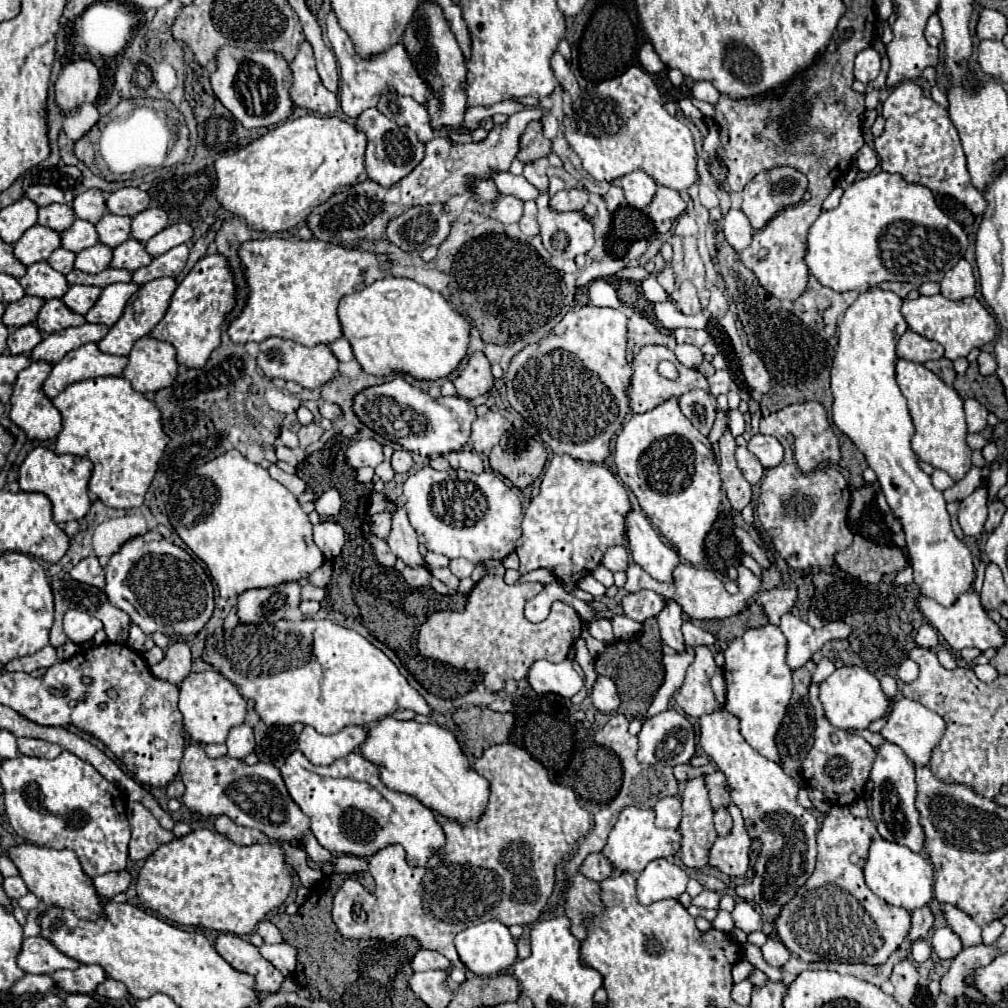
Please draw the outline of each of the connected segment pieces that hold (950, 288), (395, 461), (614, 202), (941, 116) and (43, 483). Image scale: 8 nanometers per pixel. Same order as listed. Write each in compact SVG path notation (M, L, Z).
M960 260L952 270L948 270L940 282L942 294L950 300L962 300L974 296L976 292L976 278L968 260Z
M396 450L396 452L392 454L392 468L394 468L394 472L406 474L412 466L414 466L414 462L412 462L410 452L406 452L406 450Z
M612 184L612 186L610 186L610 190L608 190L602 198L604 198L606 208L608 208L610 212L614 212L620 204L624 204L624 202L626 202L626 198L624 198L624 194L622 194L622 188L620 188L618 184Z
M916 82L898 84L884 100L882 116L886 120L886 126L884 132L874 140L874 148L880 156L880 166L884 172L902 174L906 182L922 184L934 194L954 196L976 216L984 214L986 200L970 182L966 156L956 126L950 122L950 116L942 106L924 96L922 86L918 86Z
M34 448L20 466L18 484L24 492L42 492L52 500L54 506L54 522L64 524L68 520L82 520L90 510L88 498L88 480L92 476L92 462L88 458L72 456L72 454L56 454L48 448Z

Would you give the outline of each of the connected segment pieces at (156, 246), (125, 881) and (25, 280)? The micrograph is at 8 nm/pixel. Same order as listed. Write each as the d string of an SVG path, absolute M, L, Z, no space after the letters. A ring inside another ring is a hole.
M180 222L180 224L168 226L168 228L164 228L162 232L158 232L156 236L152 236L146 242L146 250L152 256L160 256L160 254L168 252L170 248L174 248L178 244L190 242L192 240L192 234L194 234L194 230L192 230L192 226L188 222Z
M118 870L118 872L106 872L102 876L94 878L94 886L98 890L98 894L106 900L110 900L112 896L126 892L128 886L132 882L132 874L128 870Z
M48 262L32 264L26 274L20 278L20 286L28 296L38 296L44 300L62 298L70 288L66 276L56 272Z

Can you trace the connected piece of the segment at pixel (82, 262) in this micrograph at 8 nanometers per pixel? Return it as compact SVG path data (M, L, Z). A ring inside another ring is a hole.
M96 244L92 248L86 248L82 252L76 254L76 268L88 274L98 274L102 270L106 270L112 262L112 248L106 244Z

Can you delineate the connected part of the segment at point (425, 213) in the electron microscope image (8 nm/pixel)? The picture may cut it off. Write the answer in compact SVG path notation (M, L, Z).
M442 204L414 206L386 226L386 238L412 254L420 254L428 246L440 246L448 232L450 220Z

